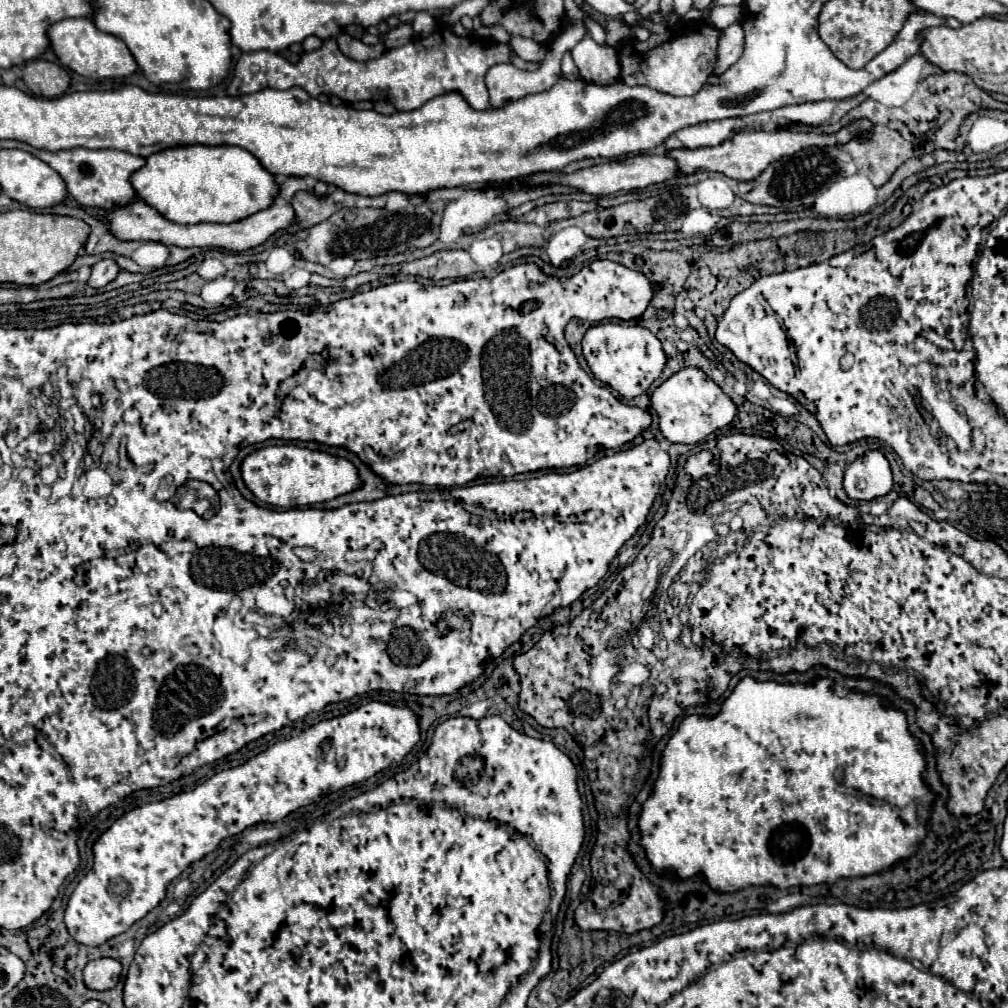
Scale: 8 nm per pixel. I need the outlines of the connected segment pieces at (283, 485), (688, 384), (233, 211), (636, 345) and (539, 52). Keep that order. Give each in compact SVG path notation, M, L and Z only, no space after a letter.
M270 445L254 451L242 463L242 477L246 487L260 501L284 509L324 503L334 497L352 493L362 485L358 469L348 459L298 445Z
M686 367L662 383L652 395L652 409L658 413L660 431L670 443L698 443L710 433L728 427L738 409L732 399L704 371Z
M184 145L146 157L144 167L130 175L136 195L172 223L232 223L270 207L278 185L260 161L242 147Z
M618 323L594 325L582 337L582 353L594 377L628 399L646 393L646 389L660 377L666 365L666 353L660 345L660 339L640 325Z
M512 37L510 39L510 45L512 49L516 51L518 57L522 57L524 61L534 61L534 63L540 63L546 55L546 49L544 45L532 41L532 39L522 39L522 37Z

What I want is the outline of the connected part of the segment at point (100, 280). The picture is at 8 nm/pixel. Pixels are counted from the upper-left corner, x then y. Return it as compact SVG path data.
M102 259L92 267L92 275L90 275L88 285L90 287L104 287L116 279L118 271L120 271L120 267L114 259Z

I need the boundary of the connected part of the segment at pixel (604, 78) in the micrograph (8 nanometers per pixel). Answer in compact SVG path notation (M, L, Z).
M584 37L572 49L572 57L582 79L598 85L610 85L618 81L616 77L620 75L620 65L614 47L600 47L592 41L592 37Z

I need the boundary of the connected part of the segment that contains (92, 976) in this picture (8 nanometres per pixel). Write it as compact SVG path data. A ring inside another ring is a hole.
M94 959L84 967L84 983L94 991L108 991L116 987L120 979L120 961L116 959Z

